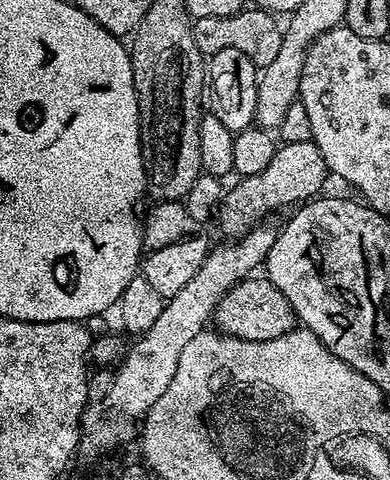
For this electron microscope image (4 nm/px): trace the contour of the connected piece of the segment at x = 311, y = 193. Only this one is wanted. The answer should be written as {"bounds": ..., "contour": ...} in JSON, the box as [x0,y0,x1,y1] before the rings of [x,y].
{"bounds":[219,140,327,238],"contour":[[[312,140],[307,142],[282,143],[278,147],[275,158],[271,158],[271,163],[264,170],[259,170],[259,174],[242,176],[236,182],[233,189],[224,193],[223,199],[219,205],[219,220],[221,216],[221,228],[226,232],[226,237],[236,238],[245,232],[257,227],[258,223],[266,219],[268,212],[277,212],[280,208],[285,208],[288,204],[300,206],[316,197],[322,191],[321,187],[325,184],[327,169],[323,162],[323,154],[319,154],[319,146],[315,146]]]}

